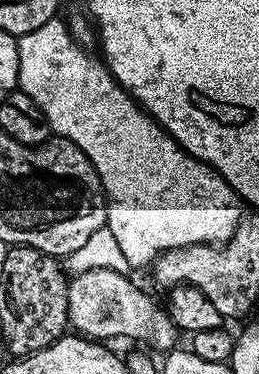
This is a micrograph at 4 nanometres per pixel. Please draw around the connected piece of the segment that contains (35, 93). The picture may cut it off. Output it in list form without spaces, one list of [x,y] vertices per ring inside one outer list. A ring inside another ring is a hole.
[[[54,17],[49,20],[46,24],[42,24],[42,28],[34,28],[34,32],[30,32],[29,34],[22,34],[19,35],[18,38],[18,64],[20,65],[20,77],[18,79],[18,86],[19,89],[23,90],[26,96],[30,96],[30,100],[34,100],[34,104],[38,104],[38,108],[42,108],[42,112],[46,116],[46,120],[52,123],[52,132],[53,135],[62,137],[62,138],[69,138],[73,144],[75,144],[78,148],[82,148],[82,152],[86,152],[86,156],[90,161],[92,161],[93,166],[95,166],[96,171],[98,172],[98,176],[100,177],[100,183],[104,185],[104,192],[108,199],[108,221],[106,226],[102,229],[99,229],[97,232],[94,232],[92,236],[90,236],[89,240],[86,240],[85,244],[82,244],[82,247],[78,248],[78,250],[72,254],[67,255],[66,258],[66,266],[67,269],[74,273],[75,275],[80,274],[82,271],[93,271],[94,268],[106,268],[112,271],[117,271],[119,274],[129,273],[130,269],[130,262],[145,262],[145,264],[151,264],[155,262],[156,257],[160,254],[164,253],[165,250],[173,250],[174,248],[182,248],[183,246],[199,246],[201,244],[220,244],[223,243],[225,240],[232,237],[232,233],[238,228],[238,224],[240,223],[242,217],[242,211],[239,210],[239,206],[242,206],[241,199],[238,197],[235,190],[232,189],[231,186],[228,185],[227,182],[224,181],[223,178],[220,177],[219,174],[216,173],[215,170],[212,169],[210,166],[204,165],[203,162],[197,162],[196,158],[192,154],[187,154],[186,151],[180,147],[176,141],[173,140],[171,134],[167,134],[163,128],[158,125],[155,120],[151,118],[148,114],[144,113],[144,107],[140,105],[136,99],[130,97],[127,92],[124,91],[123,88],[116,83],[116,79],[113,78],[112,74],[108,71],[108,67],[104,65],[103,61],[97,60],[96,62],[94,59],[88,55],[89,51],[84,48],[77,49],[76,52],[72,52],[68,50],[68,42],[70,43],[70,26],[67,21],[60,22],[61,19],[59,17]],[[56,82],[60,82],[60,106],[56,106]]]

